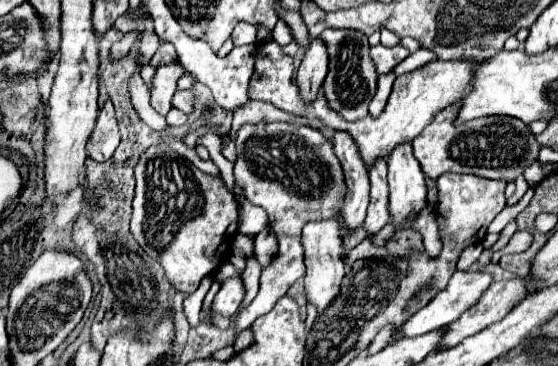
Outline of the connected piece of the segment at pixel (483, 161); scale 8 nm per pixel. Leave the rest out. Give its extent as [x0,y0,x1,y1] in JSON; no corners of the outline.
[412,106,540,182]

